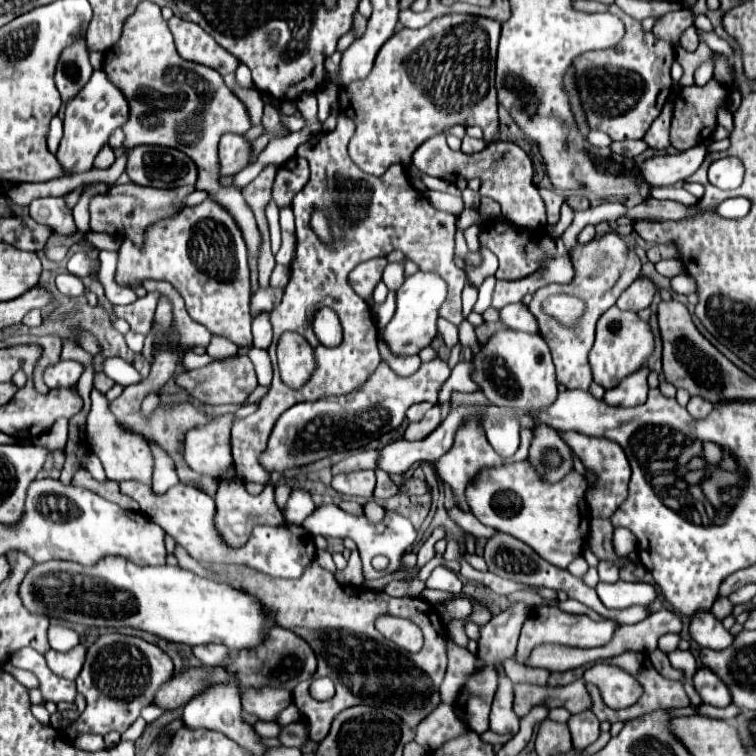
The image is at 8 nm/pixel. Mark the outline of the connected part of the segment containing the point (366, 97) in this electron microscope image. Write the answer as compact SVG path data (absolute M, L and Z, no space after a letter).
M446 14L446 16L440 16L440 18L432 20L424 28L418 28L418 30L402 28L396 34L392 34L392 38L388 38L388 42L384 42L384 46L376 54L376 62L374 62L374 68L368 74L368 78L362 80L362 82L352 82L350 86L340 88L340 94L338 94L340 114L348 116L356 124L356 132L354 132L352 140L350 140L350 144L348 144L348 154L354 160L354 164L360 166L364 172L374 174L374 176L382 176L388 170L388 166L392 166L392 164L408 166L416 146L420 146L420 142L444 132L450 124L474 124L474 126L480 126L484 130L484 140L492 140L496 130L498 130L498 94L496 94L496 86L494 86L498 38L500 38L500 24L496 20L488 20L488 18L472 16L472 14Z

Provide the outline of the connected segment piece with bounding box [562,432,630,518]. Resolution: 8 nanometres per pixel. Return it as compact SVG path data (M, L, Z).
M564 432L562 438L578 454L584 468L596 476L596 482L592 486L588 486L588 490L586 490L586 500L588 500L592 514L596 518L610 518L618 510L618 506L628 498L630 464L628 464L624 450L608 438L594 438L594 436L584 436L584 434L576 434L576 432Z

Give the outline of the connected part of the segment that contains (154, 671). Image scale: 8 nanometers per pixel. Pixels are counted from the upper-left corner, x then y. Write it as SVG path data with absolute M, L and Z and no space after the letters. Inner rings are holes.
M102 634L94 644L88 646L86 650L86 660L84 660L84 668L80 672L80 676L76 678L76 686L78 692L86 698L86 710L80 714L80 718L76 722L72 722L68 728L64 728L64 732L68 734L70 740L74 740L78 734L108 734L108 732L118 732L124 734L128 730L128 726L140 716L142 708L154 704L154 694L172 678L174 674L174 664L170 660L170 656L166 652L162 652L158 646L142 640L142 638L134 638L134 636L124 636L124 634Z

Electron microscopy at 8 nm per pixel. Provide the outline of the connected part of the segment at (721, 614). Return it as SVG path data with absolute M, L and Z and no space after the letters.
M718 598L718 600L714 602L714 606L712 606L712 614L714 614L718 620L726 618L728 614L732 614L732 610L734 610L734 604L730 602L730 598Z

